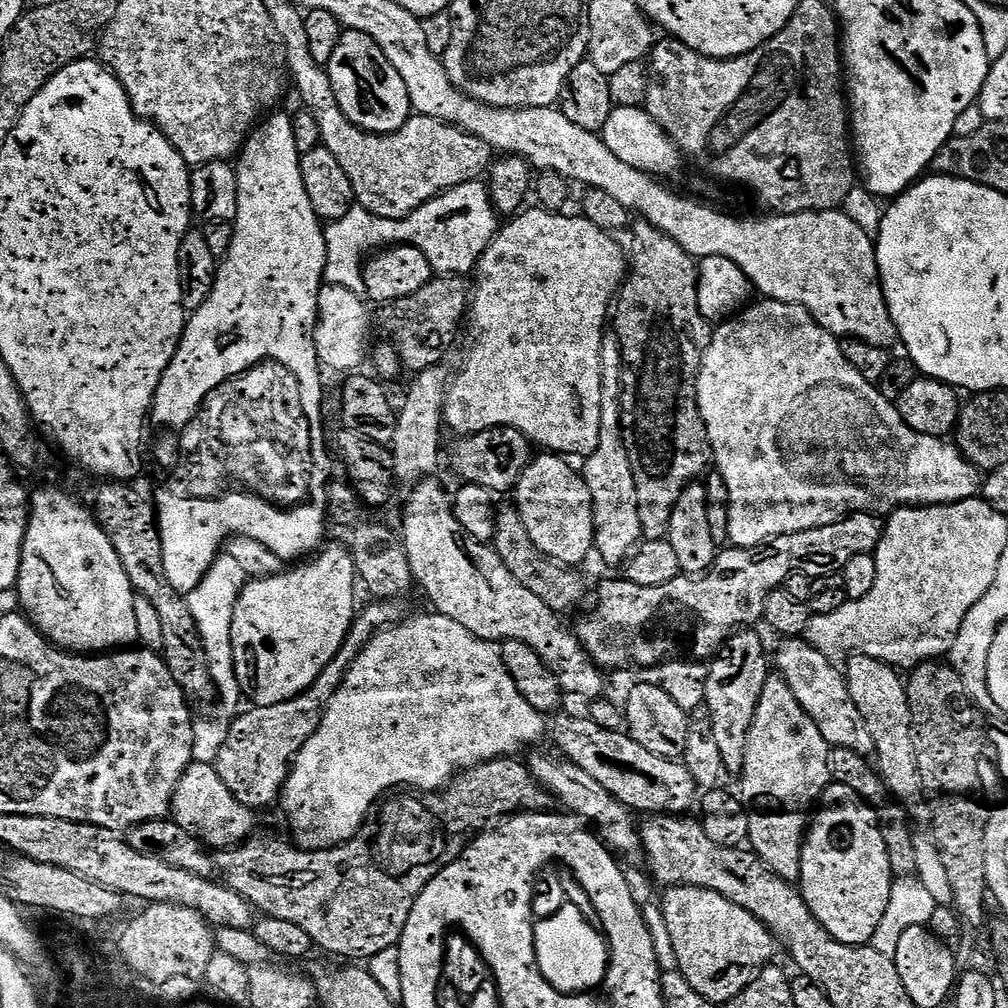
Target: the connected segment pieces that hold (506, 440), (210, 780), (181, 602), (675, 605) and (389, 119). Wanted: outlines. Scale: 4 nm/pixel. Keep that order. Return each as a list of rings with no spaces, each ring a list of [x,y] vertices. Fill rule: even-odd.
[[[487,428],[473,436],[461,436],[452,448],[452,464],[461,481],[477,484],[488,492],[511,493],[534,459],[534,445],[517,428]]]
[[[189,764],[174,790],[170,816],[178,826],[182,826],[182,830],[186,830],[186,834],[198,838],[212,850],[234,848],[257,831],[257,813],[242,806],[242,802],[238,802],[238,798],[226,790],[226,782],[222,782],[215,767],[210,764]]]
[[[100,482],[92,492],[90,511],[96,517],[105,534],[110,538],[114,550],[118,550],[118,558],[122,558],[122,566],[132,583],[132,590],[137,596],[146,598],[154,606],[162,621],[162,655],[170,674],[174,674],[174,682],[184,691],[193,705],[208,704],[217,699],[214,678],[210,678],[210,666],[206,662],[206,650],[202,646],[202,638],[198,634],[198,626],[194,622],[194,614],[190,614],[190,606],[185,593],[174,590],[170,586],[170,578],[166,578],[166,562],[162,562],[162,538],[160,523],[156,520],[156,506],[128,482]]]
[[[854,512],[834,524],[779,536],[756,548],[728,546],[717,551],[712,569],[699,578],[681,574],[658,586],[638,586],[623,578],[608,580],[600,588],[600,601],[597,602],[596,609],[574,625],[576,639],[589,658],[602,670],[628,668],[631,664],[655,669],[673,658],[711,661],[733,633],[745,626],[756,626],[756,623],[759,625],[763,621],[766,598],[775,588],[787,582],[790,574],[801,572],[813,578],[840,574],[850,558],[858,558],[858,554],[867,552],[875,553],[880,535],[884,532],[884,524],[876,520],[879,519],[871,512]]]
[[[341,31],[334,58],[326,65],[334,86],[334,98],[342,106],[342,114],[367,132],[393,132],[413,115],[412,103],[406,94],[402,74],[386,58],[386,54],[366,34]]]

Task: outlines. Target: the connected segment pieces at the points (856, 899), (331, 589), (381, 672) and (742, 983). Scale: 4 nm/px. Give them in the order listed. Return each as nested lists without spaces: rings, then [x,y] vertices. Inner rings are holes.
[[[833,783],[824,791],[822,800],[832,805],[824,809],[821,807],[815,813],[805,835],[798,887],[814,918],[818,918],[818,922],[834,939],[843,944],[868,944],[878,930],[878,922],[882,922],[882,914],[886,914],[886,902],[890,902],[894,879],[890,858],[886,854],[886,842],[882,842],[880,820],[870,805],[838,783]]]
[[[330,544],[307,562],[297,563],[277,576],[265,576],[263,580],[249,579],[234,606],[234,670],[238,674],[241,693],[247,699],[249,696],[255,707],[274,706],[278,702],[293,700],[306,691],[326,665],[332,663],[358,615],[358,577],[351,551],[345,545],[343,548],[340,544]]]
[[[439,614],[431,615],[416,616],[413,620],[404,618],[401,622],[387,628],[381,628],[376,633],[371,642],[358,653],[354,658],[354,662],[348,667],[348,673],[344,675],[344,680],[338,686],[334,698],[328,703],[328,709],[324,712],[324,718],[318,726],[318,730],[314,730],[314,734],[306,742],[306,746],[302,746],[302,750],[296,755],[296,760],[292,764],[292,771],[288,773],[288,780],[284,783],[284,791],[280,794],[278,804],[279,807],[284,807],[284,816],[288,819],[293,834],[296,835],[294,840],[299,847],[315,850],[318,848],[334,848],[337,844],[345,844],[354,833],[360,831],[364,821],[369,819],[377,801],[393,790],[403,789],[400,788],[403,784],[408,787],[405,788],[408,790],[439,792],[447,789],[457,775],[458,770],[473,768],[482,762],[515,757],[520,754],[523,748],[538,743],[543,736],[545,739],[545,713],[539,712],[533,706],[530,706],[525,698],[522,698],[522,694],[518,692],[515,685],[514,678],[508,673],[504,660],[500,657],[499,647],[495,643],[470,634],[470,630],[458,626],[458,622],[454,622],[450,618]]]
[[[668,888],[662,919],[668,927],[668,941],[678,954],[676,967],[686,982],[713,1006],[726,1006],[755,978],[761,968],[773,963],[778,941],[771,930],[740,904],[705,888]]]

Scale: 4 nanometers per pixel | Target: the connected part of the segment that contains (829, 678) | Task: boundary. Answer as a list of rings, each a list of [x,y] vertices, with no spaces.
[[[788,638],[774,656],[774,668],[785,682],[794,690],[794,698],[814,718],[818,730],[822,730],[822,738],[832,748],[849,748],[859,756],[871,757],[875,753],[874,738],[870,730],[866,730],[866,722],[862,722],[862,714],[858,714],[858,706],[854,706],[854,698],[848,693],[848,682],[843,671],[835,668],[833,661],[824,656],[814,646],[810,646],[803,638]]]

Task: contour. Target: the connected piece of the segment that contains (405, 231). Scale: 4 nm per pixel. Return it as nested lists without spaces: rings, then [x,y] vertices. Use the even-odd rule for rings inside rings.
[[[471,180],[462,186],[454,186],[448,192],[441,192],[430,202],[423,204],[418,210],[414,210],[406,218],[391,220],[370,214],[370,210],[354,206],[346,215],[331,221],[325,227],[326,238],[326,266],[324,267],[324,279],[334,286],[344,286],[351,293],[367,297],[368,291],[364,285],[364,273],[362,265],[369,254],[377,250],[383,250],[397,244],[413,244],[430,262],[433,273],[441,276],[464,276],[471,273],[476,265],[480,263],[480,255],[488,248],[488,243],[495,238],[498,231],[498,213],[492,207],[492,199],[488,193],[487,183],[480,180]]]

